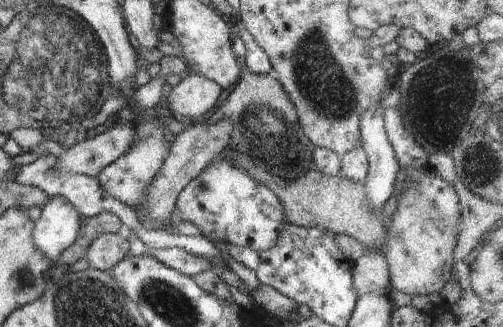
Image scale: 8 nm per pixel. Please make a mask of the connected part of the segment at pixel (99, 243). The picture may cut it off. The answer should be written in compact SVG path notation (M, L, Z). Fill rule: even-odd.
M125 232L99 235L87 249L91 268L109 272L129 253L129 241Z

